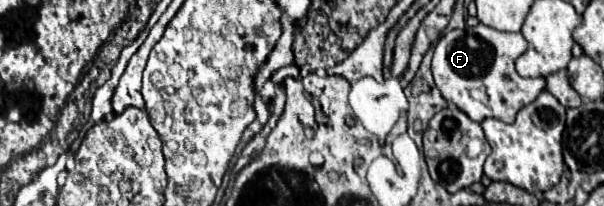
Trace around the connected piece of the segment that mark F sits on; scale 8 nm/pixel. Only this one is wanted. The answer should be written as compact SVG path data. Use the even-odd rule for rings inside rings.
M482 23L476 27L454 29L440 37L434 47L432 75L442 97L464 111L474 121L484 121L486 117L496 117L504 123L512 123L516 113L532 103L544 89L544 79L524 79L514 69L514 59L526 51L526 39L520 33L504 33L490 29ZM484 87L488 93L488 103L476 101L470 91Z

